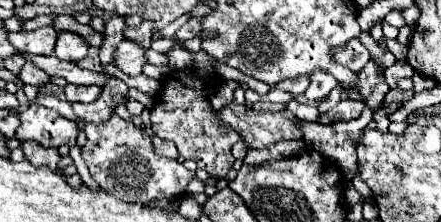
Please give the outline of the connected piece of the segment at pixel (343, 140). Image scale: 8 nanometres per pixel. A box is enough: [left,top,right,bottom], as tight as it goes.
[301,104,387,178]

